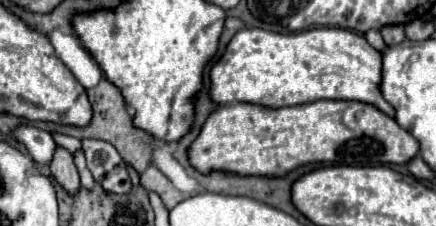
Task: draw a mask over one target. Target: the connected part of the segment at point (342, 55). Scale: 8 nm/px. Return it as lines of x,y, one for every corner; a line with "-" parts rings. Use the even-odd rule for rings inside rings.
320,27
300,33
242,29
232,37
224,55
212,65
208,75
208,95
216,105
238,101
278,109
318,99
342,99
370,103
388,117
394,117
394,107
380,91
382,53
364,35
340,27

